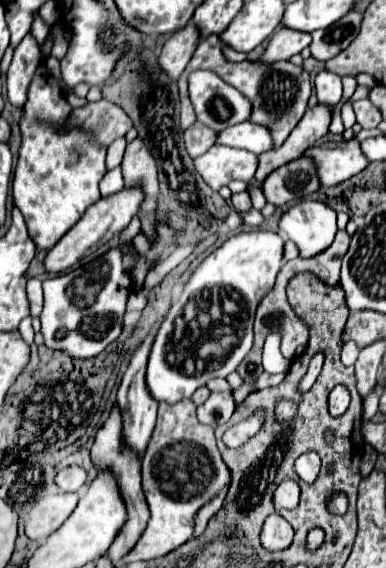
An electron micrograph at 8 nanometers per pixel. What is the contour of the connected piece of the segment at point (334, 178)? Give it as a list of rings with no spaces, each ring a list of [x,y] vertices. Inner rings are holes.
[[[354,139],[310,147],[304,151],[304,157],[314,159],[320,185],[324,187],[338,185],[368,165],[368,159],[360,151],[360,143]]]

